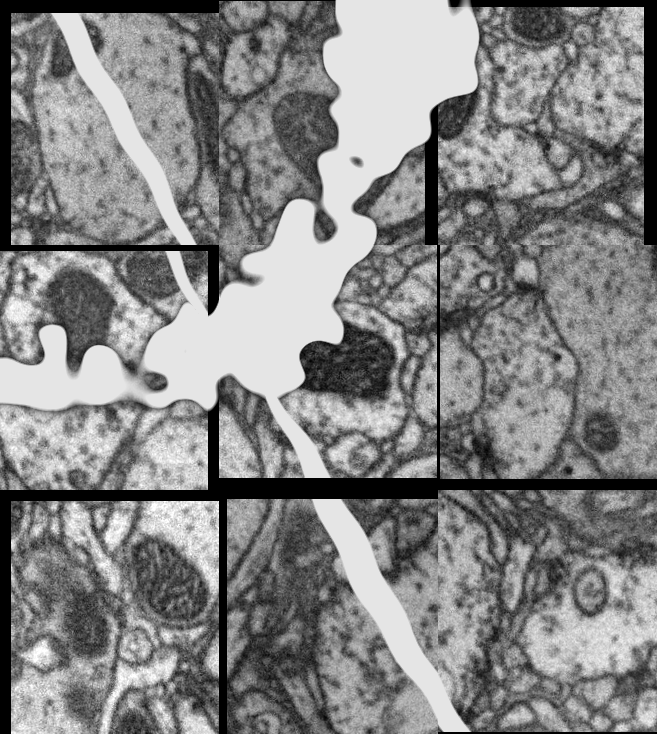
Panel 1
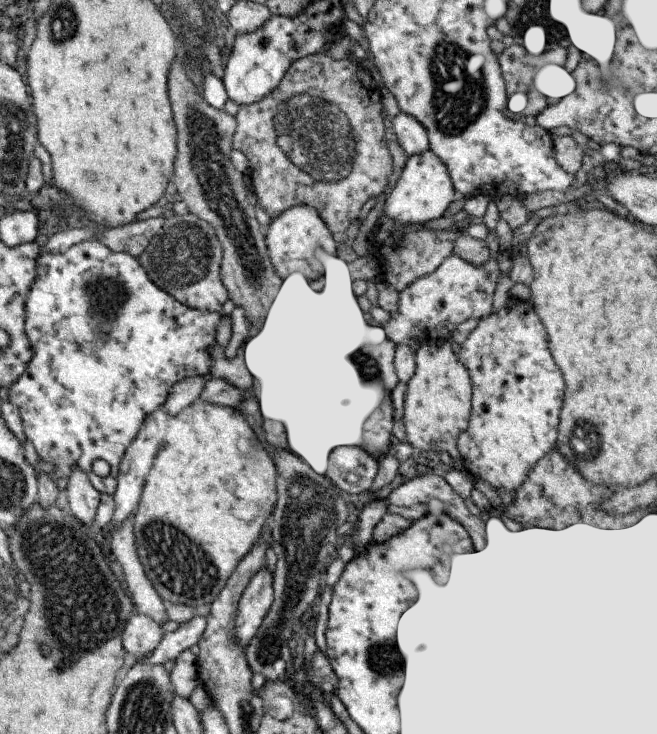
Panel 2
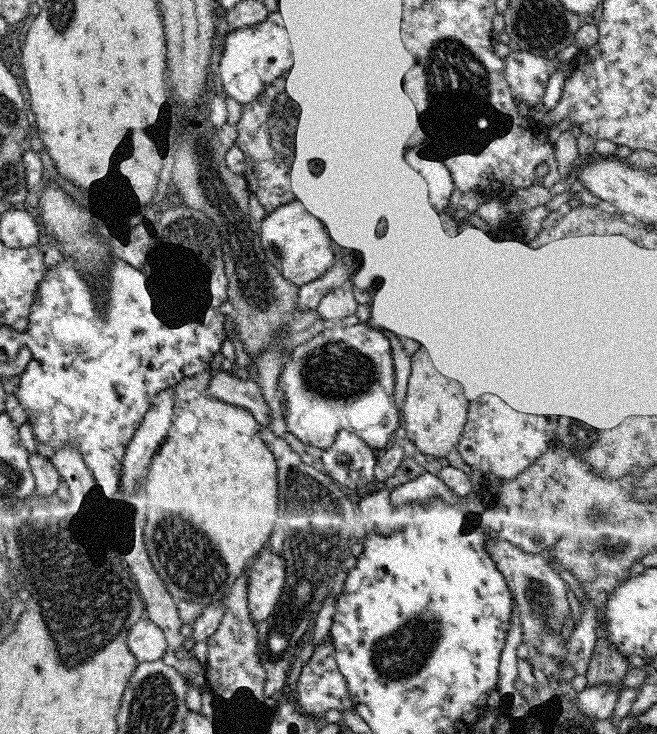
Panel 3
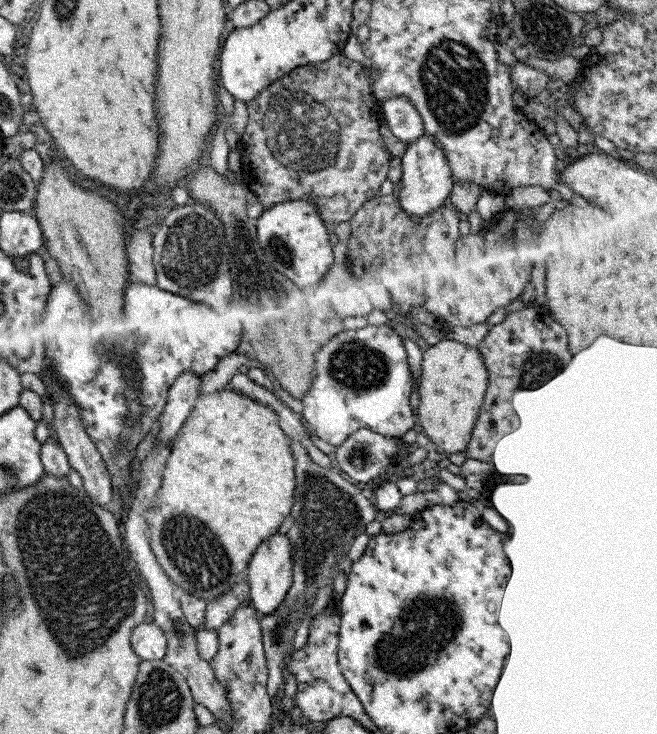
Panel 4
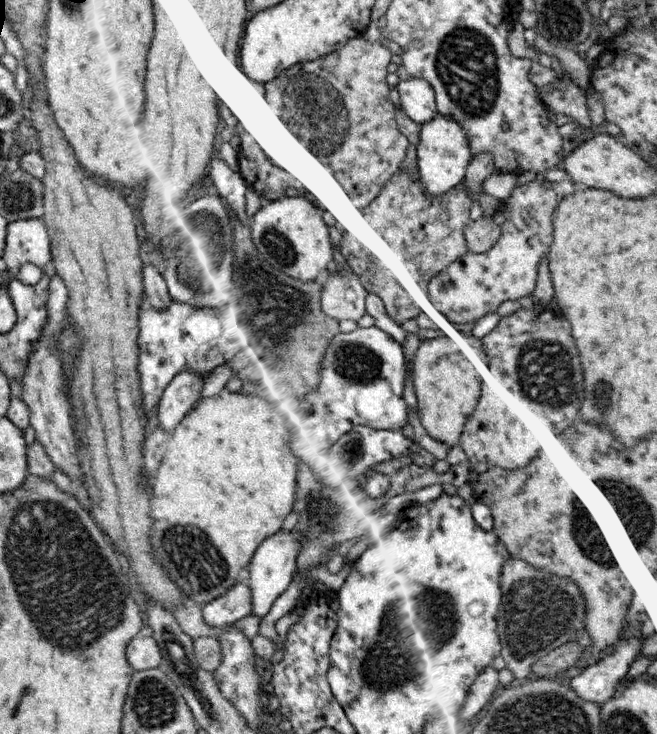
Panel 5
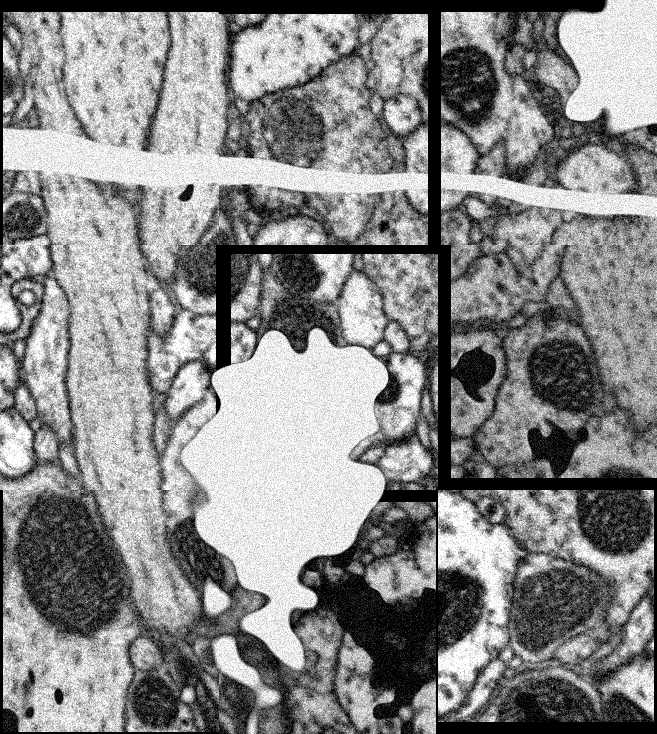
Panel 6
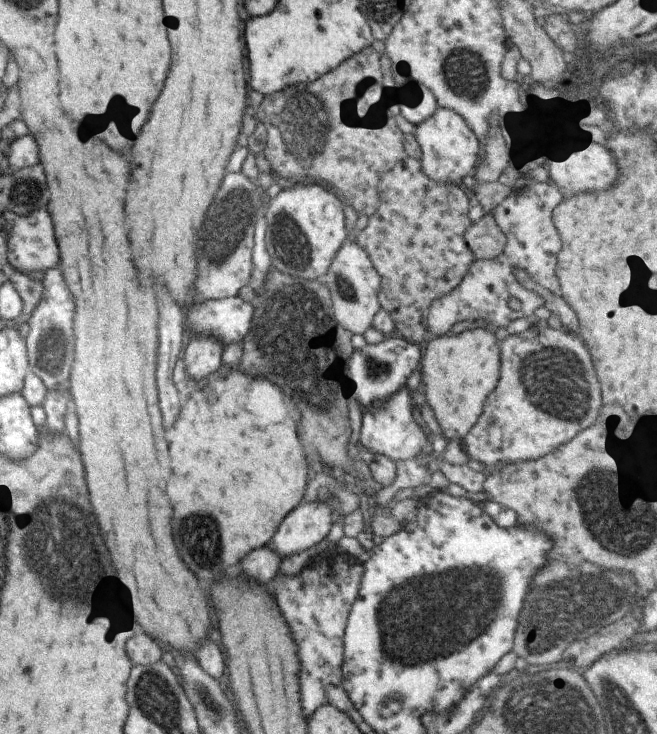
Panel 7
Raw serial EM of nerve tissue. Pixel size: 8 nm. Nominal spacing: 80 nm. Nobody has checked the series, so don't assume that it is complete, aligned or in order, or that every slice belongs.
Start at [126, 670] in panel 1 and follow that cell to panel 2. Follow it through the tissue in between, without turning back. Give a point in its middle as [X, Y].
[189, 635]

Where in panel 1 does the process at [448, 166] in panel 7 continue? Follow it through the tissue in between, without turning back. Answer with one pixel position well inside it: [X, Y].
[418, 183]

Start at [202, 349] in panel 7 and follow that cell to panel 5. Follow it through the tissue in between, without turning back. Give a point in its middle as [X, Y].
[187, 389]

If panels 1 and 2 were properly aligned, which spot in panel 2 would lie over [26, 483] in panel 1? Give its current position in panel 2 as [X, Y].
[46, 472]

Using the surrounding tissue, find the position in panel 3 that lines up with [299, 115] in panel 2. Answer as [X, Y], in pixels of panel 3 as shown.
[295, 115]

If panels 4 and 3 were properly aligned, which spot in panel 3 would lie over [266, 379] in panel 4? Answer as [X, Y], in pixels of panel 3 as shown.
[256, 380]

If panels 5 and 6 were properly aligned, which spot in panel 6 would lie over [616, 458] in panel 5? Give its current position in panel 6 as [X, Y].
[623, 459]

